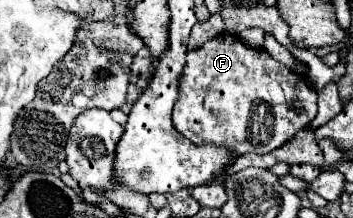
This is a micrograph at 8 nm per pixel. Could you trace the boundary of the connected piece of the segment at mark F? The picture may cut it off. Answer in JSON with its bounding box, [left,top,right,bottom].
[173,34,317,154]

